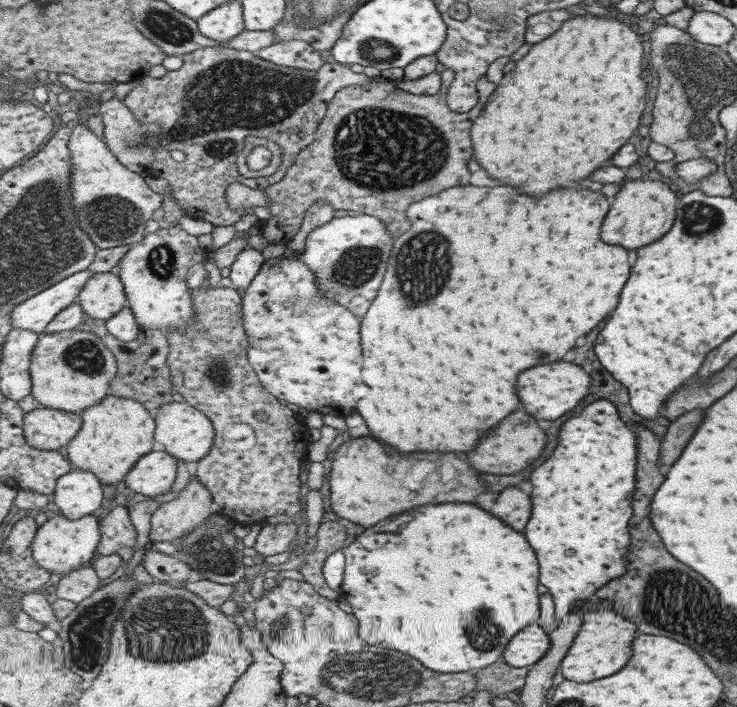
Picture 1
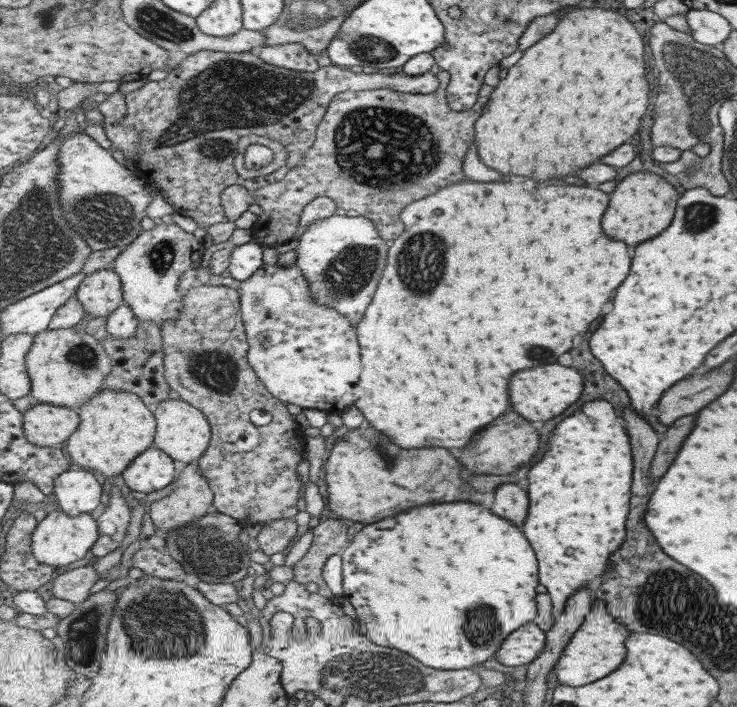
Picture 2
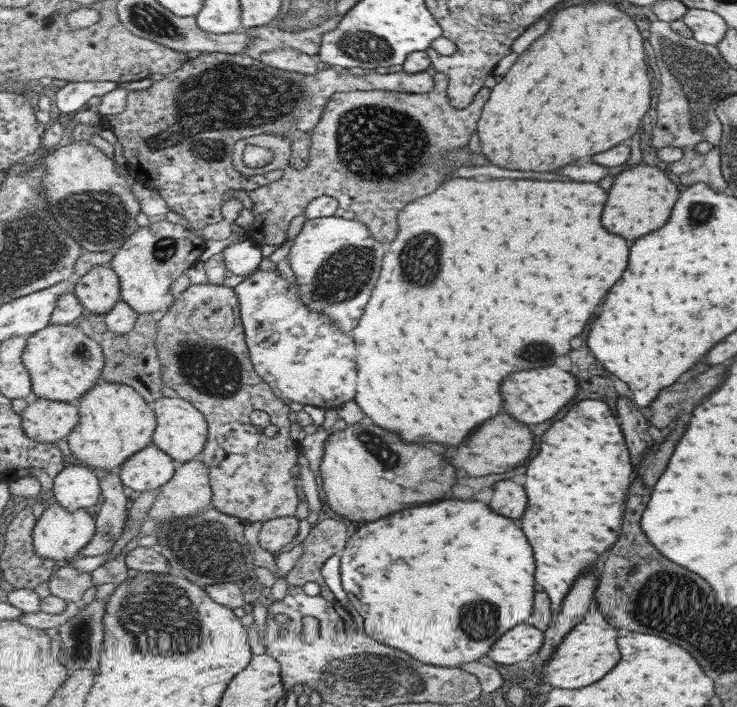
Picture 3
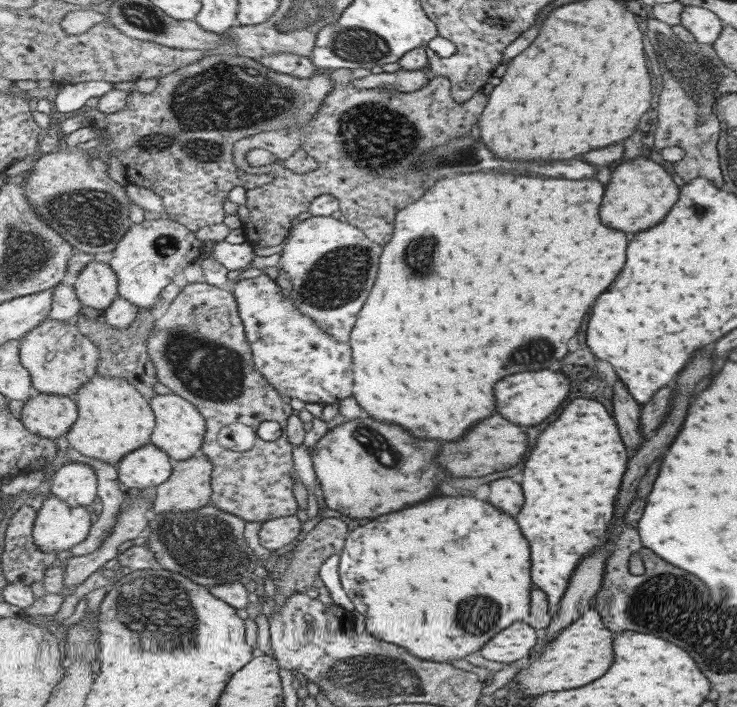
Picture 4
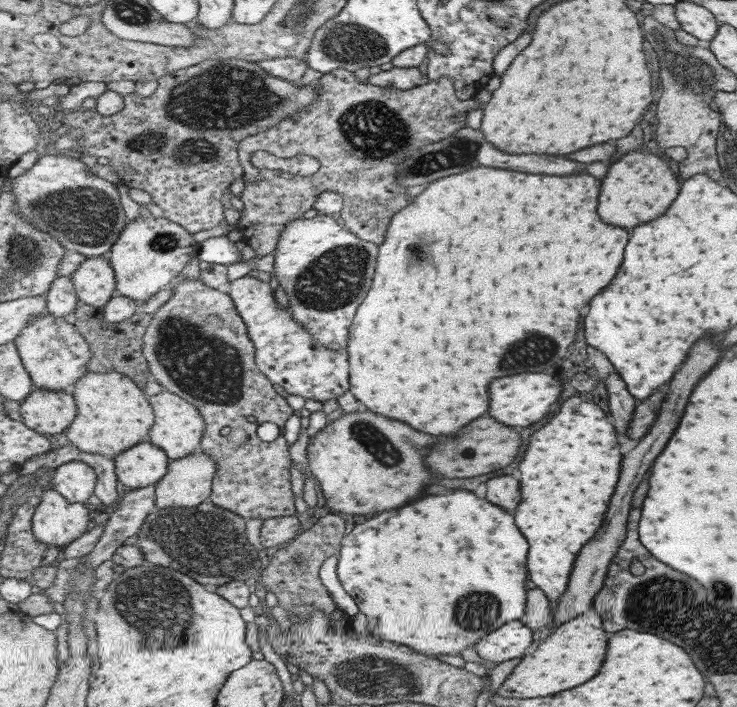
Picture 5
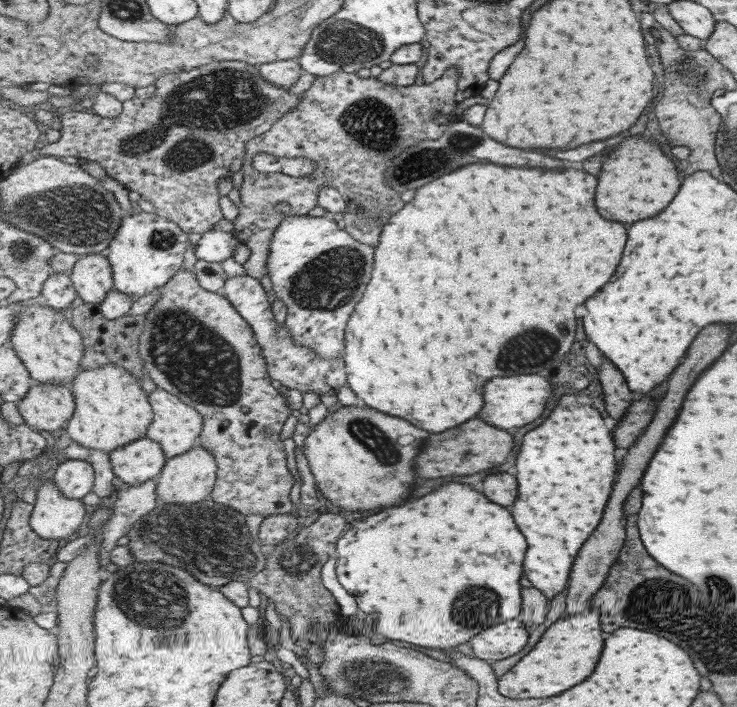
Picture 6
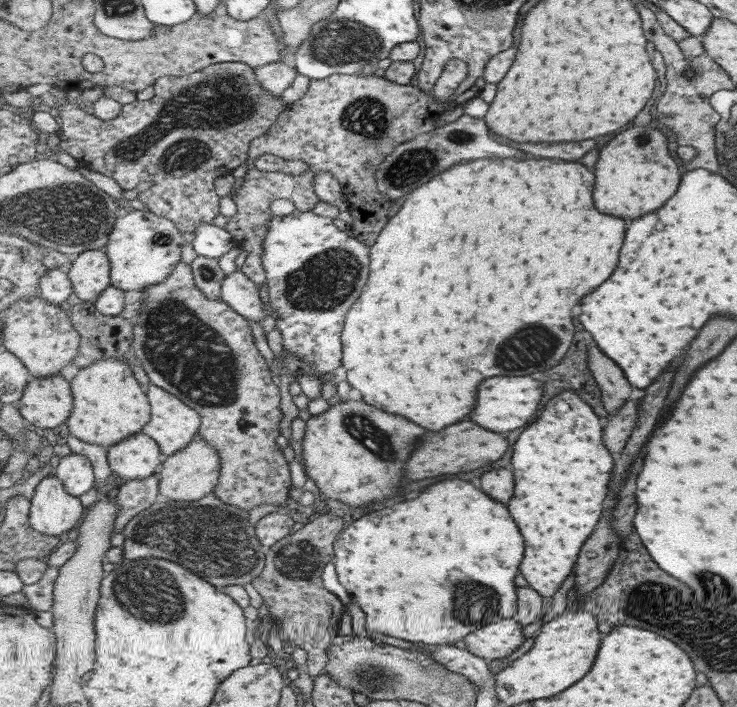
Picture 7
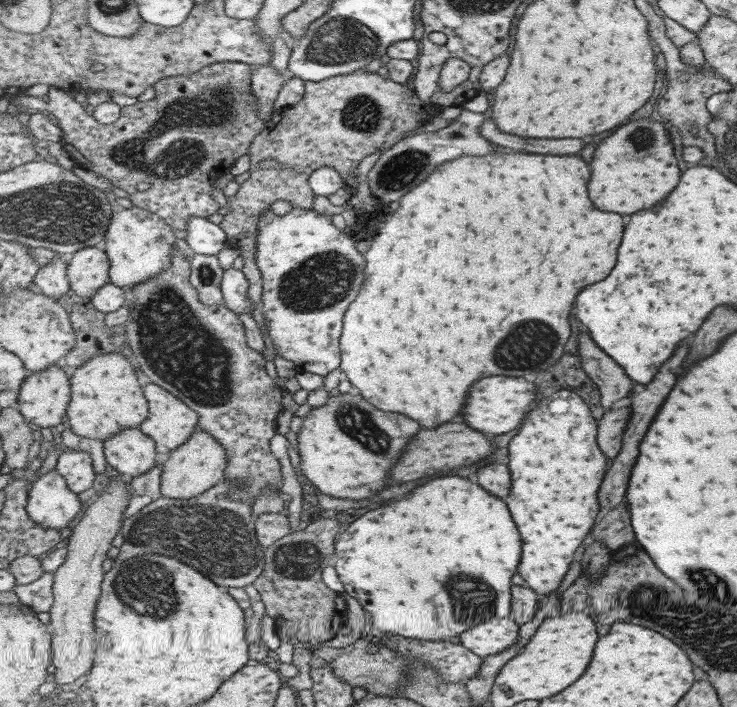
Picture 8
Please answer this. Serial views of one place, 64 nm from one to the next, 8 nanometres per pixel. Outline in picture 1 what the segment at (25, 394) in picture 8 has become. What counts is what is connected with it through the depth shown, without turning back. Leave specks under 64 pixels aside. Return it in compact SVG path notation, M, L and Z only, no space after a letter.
M42 407L26 413L24 435L37 450L62 450L79 434L81 414Z

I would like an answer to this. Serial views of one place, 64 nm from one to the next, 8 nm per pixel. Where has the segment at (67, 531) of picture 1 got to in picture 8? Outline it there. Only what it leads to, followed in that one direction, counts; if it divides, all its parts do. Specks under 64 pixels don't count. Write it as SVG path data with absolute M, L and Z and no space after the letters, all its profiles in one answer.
M56 468L41 474L33 482L29 495L27 510L41 528L65 533L83 513L84 504Z

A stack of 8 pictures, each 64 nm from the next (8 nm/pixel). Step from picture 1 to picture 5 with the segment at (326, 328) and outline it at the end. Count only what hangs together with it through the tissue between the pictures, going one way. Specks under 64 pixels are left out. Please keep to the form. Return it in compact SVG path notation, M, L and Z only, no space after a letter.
M245 275L229 282L226 290L233 297L238 314L246 321L251 340L255 342L259 370L272 384L284 388L288 394L321 402L335 400L351 390L351 363L347 349L333 349L319 343L319 339L315 339L315 335L295 319L290 308L285 310L279 306L269 281Z

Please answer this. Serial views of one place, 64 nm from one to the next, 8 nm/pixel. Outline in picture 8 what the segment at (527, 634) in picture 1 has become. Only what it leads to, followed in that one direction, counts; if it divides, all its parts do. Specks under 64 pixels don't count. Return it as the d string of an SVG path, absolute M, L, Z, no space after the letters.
M509 617L494 619L471 628L471 631L461 636L460 642L485 660L517 644L520 628L521 626Z

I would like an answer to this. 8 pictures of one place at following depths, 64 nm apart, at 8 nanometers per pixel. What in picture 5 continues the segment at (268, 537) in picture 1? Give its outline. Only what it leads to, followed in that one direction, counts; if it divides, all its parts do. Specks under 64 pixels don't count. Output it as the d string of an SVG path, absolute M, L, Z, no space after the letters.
M300 516L270 518L264 521L261 531L261 540L266 551L285 546L304 529Z

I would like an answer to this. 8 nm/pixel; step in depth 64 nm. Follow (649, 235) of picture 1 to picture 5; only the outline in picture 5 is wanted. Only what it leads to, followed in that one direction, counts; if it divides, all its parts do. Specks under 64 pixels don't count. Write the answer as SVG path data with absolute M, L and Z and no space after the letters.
M631 152L623 156L623 160L615 162L603 180L603 196L599 204L599 214L607 224L621 226L621 228L637 228L641 224L653 222L661 218L679 196L681 184L671 170L671 166L649 152Z

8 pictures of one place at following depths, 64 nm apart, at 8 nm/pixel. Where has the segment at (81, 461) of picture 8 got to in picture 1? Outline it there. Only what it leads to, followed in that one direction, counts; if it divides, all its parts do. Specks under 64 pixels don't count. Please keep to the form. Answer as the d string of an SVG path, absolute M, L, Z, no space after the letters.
M73 469L58 480L54 503L69 520L97 515L105 500L103 482L92 472Z

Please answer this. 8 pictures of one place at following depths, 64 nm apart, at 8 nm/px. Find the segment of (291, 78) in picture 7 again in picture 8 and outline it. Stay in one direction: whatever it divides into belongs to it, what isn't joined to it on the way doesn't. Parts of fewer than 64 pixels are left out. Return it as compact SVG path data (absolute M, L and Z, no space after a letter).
M270 64L261 66L254 71L251 87L253 87L253 93L257 95L257 110L264 120L267 121L275 113L273 102L279 98L288 76L292 76L289 70L279 72Z

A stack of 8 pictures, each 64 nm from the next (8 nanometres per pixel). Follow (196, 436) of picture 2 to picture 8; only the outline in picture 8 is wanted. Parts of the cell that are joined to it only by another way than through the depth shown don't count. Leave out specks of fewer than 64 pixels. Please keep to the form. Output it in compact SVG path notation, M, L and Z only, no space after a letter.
M151 382L144 388L150 402L150 416L140 429L155 440L159 454L165 458L199 429L200 414L158 384Z

